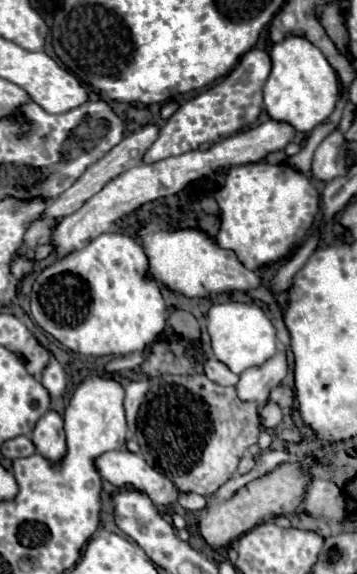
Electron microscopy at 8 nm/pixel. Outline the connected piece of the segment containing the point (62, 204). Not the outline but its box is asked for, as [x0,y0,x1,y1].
[19,124,161,254]

